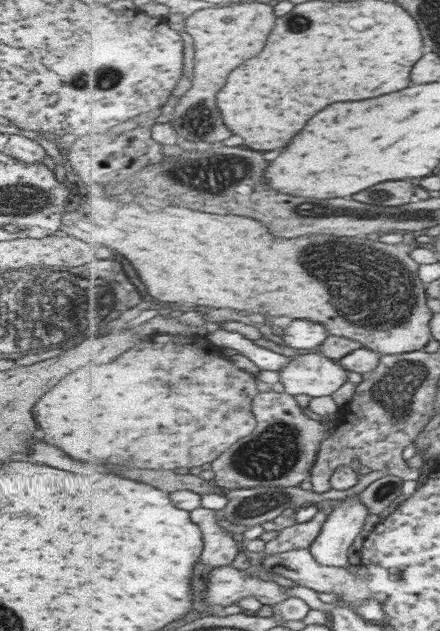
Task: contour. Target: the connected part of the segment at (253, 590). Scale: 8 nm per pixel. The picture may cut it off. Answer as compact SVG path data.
M233 566L215 568L208 579L204 601L213 607L227 607L240 599L253 597L263 605L275 605L291 599L289 589L270 580L261 580L248 570Z

